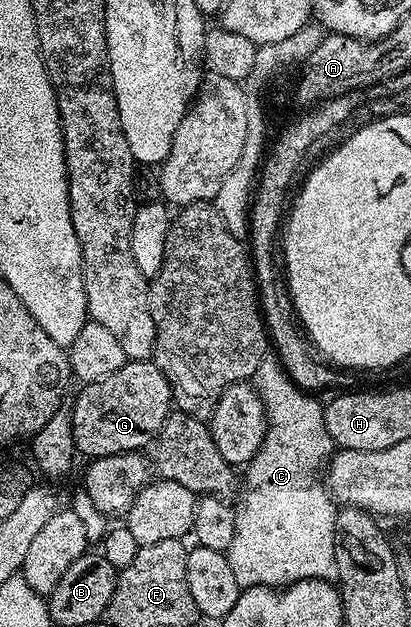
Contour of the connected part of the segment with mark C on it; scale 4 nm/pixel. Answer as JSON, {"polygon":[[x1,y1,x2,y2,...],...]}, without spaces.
{"polygon":[[266,357,263,361,259,361,259,369,255,369,255,373,253,374,253,378,251,380,253,384,253,388,257,391,258,397,263,401,263,405,265,406,265,416,267,417,267,421,269,422,269,428,265,431,265,440,263,441,263,445,259,449,259,453,255,453,255,457,253,460,247,464,247,466,244,468,245,471,245,479,243,475,243,482,240,484,239,487,239,496,241,495,241,500,238,501,238,503,235,503,235,510,237,513,237,516,235,517,235,537,231,537,231,545,228,549,228,557,229,557,229,564,231,565,231,573,235,573,235,581,241,588,251,587,251,586,267,586,267,587,273,587,273,588,284,588,289,587,295,582,301,582,304,579,324,579,324,580,336,580,337,579,337,567,336,567,336,519,337,514,339,512,338,504,335,502,332,495,329,493,328,486,323,482,323,468,328,464,334,450,335,450,335,444,333,442,332,437,327,433,327,427,325,425,325,408,323,406,322,400,320,399,316,394,313,393,306,393,301,391,292,381,291,377,287,377,287,373,285,370,281,367,281,362,277,360,275,357]]}

